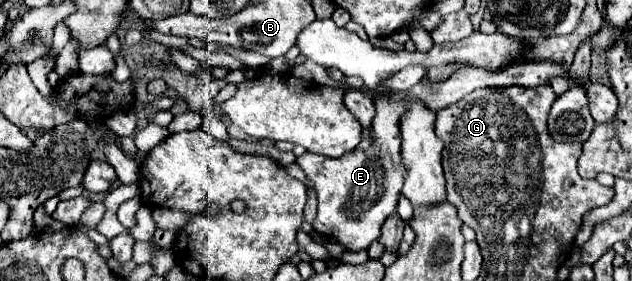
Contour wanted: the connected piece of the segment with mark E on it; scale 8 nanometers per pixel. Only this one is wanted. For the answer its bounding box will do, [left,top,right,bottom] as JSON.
[297,95,407,251]

